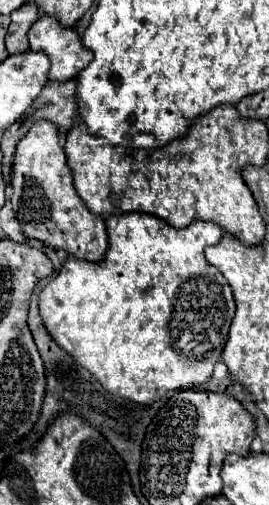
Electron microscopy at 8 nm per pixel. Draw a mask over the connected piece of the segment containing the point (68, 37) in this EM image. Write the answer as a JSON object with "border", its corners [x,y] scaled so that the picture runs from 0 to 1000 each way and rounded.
{"border":[[[149,32],[112,63],[112,99],[164,99],[193,123],[178,154],[260,158],[342,119],[342,103],[305,87],[275,55],[238,55],[201,32]]]}

